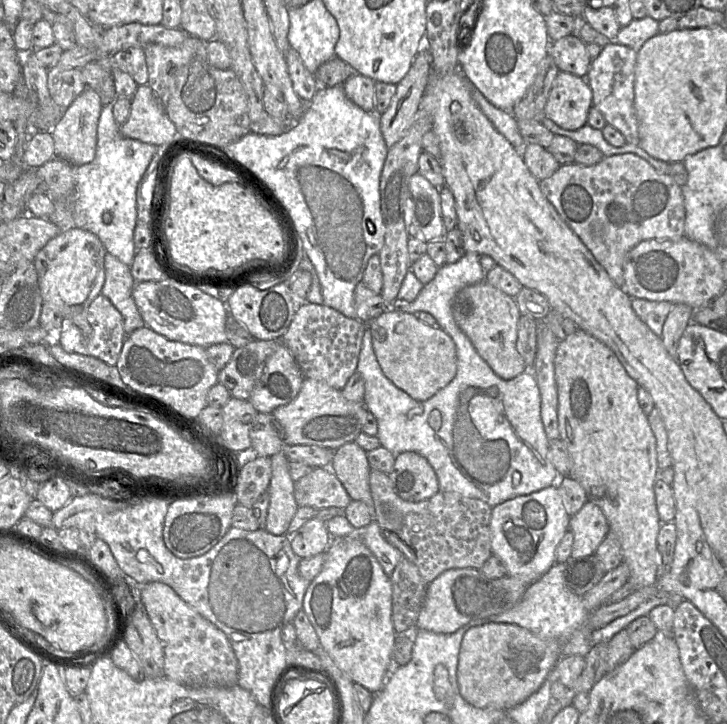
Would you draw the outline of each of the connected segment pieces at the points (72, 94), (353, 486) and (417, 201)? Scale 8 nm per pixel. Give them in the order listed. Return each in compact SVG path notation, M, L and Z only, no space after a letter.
M56 65L48 70L47 86L53 102L67 109L87 88L81 69Z
M349 442L334 452L330 469L337 476L351 500L373 507L369 486L370 466L366 451L355 442Z
M420 173L414 174L410 179L404 219L410 238L428 243L443 239L447 233L441 211L440 189Z

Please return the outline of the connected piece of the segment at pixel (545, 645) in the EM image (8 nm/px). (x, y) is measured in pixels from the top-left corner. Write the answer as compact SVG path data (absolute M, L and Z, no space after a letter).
M490 622L472 627L462 639L458 658L460 695L477 708L517 706L540 688L561 657L561 641L541 639L518 625Z

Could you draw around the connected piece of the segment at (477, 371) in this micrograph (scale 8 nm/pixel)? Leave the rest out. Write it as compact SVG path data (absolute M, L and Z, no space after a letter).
M466 252L457 262L439 267L435 277L425 284L418 297L411 302L411 312L428 312L437 320L437 326L453 339L457 352L457 373L454 379L426 401L418 401L396 387L383 373L375 356L372 334L367 327L359 354L356 372L364 381L363 404L377 420L376 437L382 447L395 456L414 451L425 457L438 478L443 492L458 493L467 498L479 499L491 508L513 499L554 486L560 475L549 460L549 439L541 418L541 395L537 380L531 370L526 370L511 380L500 378L478 354L470 339L457 325L452 311L455 296L463 288L485 280L486 273L480 256Z

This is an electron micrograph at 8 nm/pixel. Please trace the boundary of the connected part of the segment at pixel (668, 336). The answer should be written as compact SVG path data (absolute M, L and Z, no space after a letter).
M678 303L669 313L662 332L663 344L672 358L678 361L678 347L686 327L695 312L691 306Z

